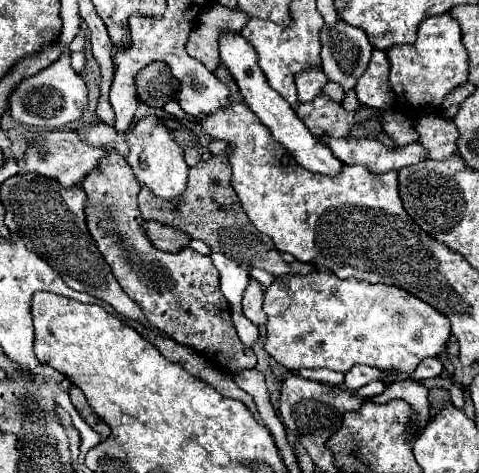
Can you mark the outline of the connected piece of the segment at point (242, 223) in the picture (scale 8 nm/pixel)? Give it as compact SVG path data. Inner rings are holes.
M231 148L225 152L211 156L207 162L199 162L193 168L189 168L189 180L187 188L181 196L175 200L159 200L149 188L139 190L139 210L143 220L155 220L161 224L171 224L173 228L179 228L187 232L191 238L203 240L213 252L221 252L227 258L239 262L241 266L257 266L261 270L267 270L273 276L287 276L287 274L301 274L307 276L313 272L311 264L293 262L287 264L279 250L275 248L273 240L265 234L261 234L247 218L243 206L239 204L239 198L235 196L235 190L231 188L231 164L227 160L231 156Z

